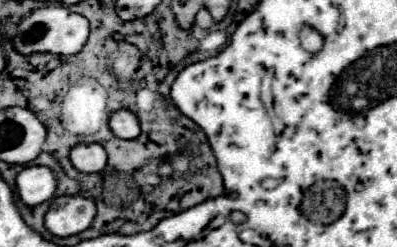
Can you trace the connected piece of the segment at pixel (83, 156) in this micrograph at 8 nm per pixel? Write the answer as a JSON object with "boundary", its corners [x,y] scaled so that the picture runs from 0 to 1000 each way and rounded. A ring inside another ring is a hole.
{"boundary":[[[199,575],[174,607],[174,648],[189,688],[209,704],[234,704],[234,696],[259,696],[270,664],[270,623],[254,583]]]}

